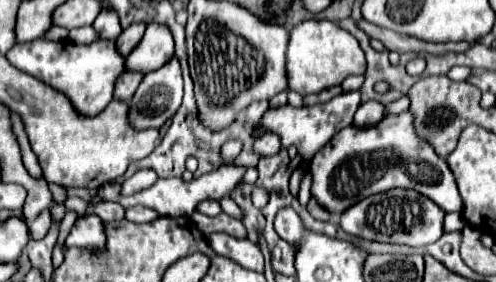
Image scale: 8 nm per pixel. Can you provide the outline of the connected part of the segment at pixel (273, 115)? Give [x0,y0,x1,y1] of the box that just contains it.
[255,90,361,164]

